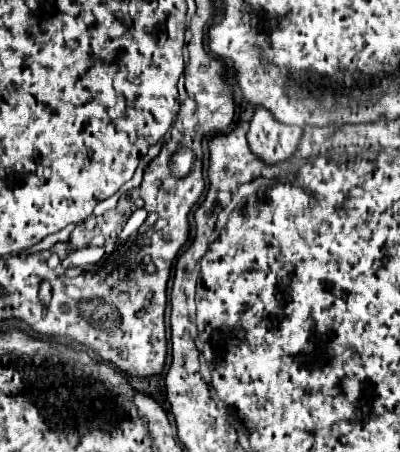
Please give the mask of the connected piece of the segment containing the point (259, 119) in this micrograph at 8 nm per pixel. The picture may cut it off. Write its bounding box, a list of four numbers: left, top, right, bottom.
[248,106,302,164]

